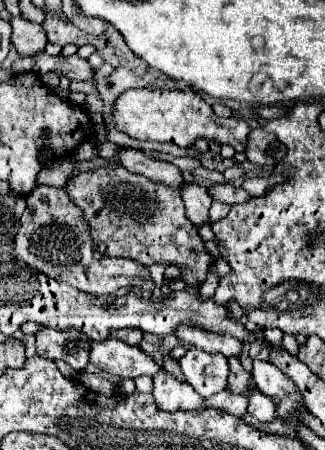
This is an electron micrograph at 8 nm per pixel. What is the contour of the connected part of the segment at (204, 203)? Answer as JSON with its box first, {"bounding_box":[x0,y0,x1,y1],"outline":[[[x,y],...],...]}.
{"bounding_box":[180,183,212,227],"outline":[[[186,183],[184,189],[180,189],[180,193],[182,193],[182,197],[184,197],[184,205],[186,205],[188,219],[190,219],[196,227],[202,227],[204,223],[210,223],[208,211],[210,211],[212,199],[210,199],[206,187],[198,187],[198,185]]]}

